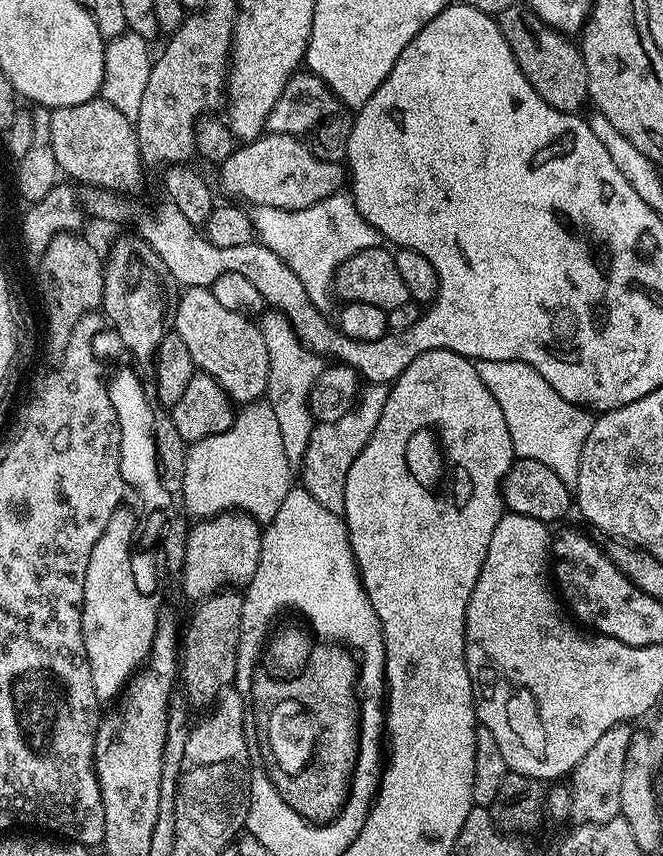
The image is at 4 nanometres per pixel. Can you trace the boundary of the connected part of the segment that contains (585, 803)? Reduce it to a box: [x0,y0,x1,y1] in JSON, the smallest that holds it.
[571,723,634,824]

